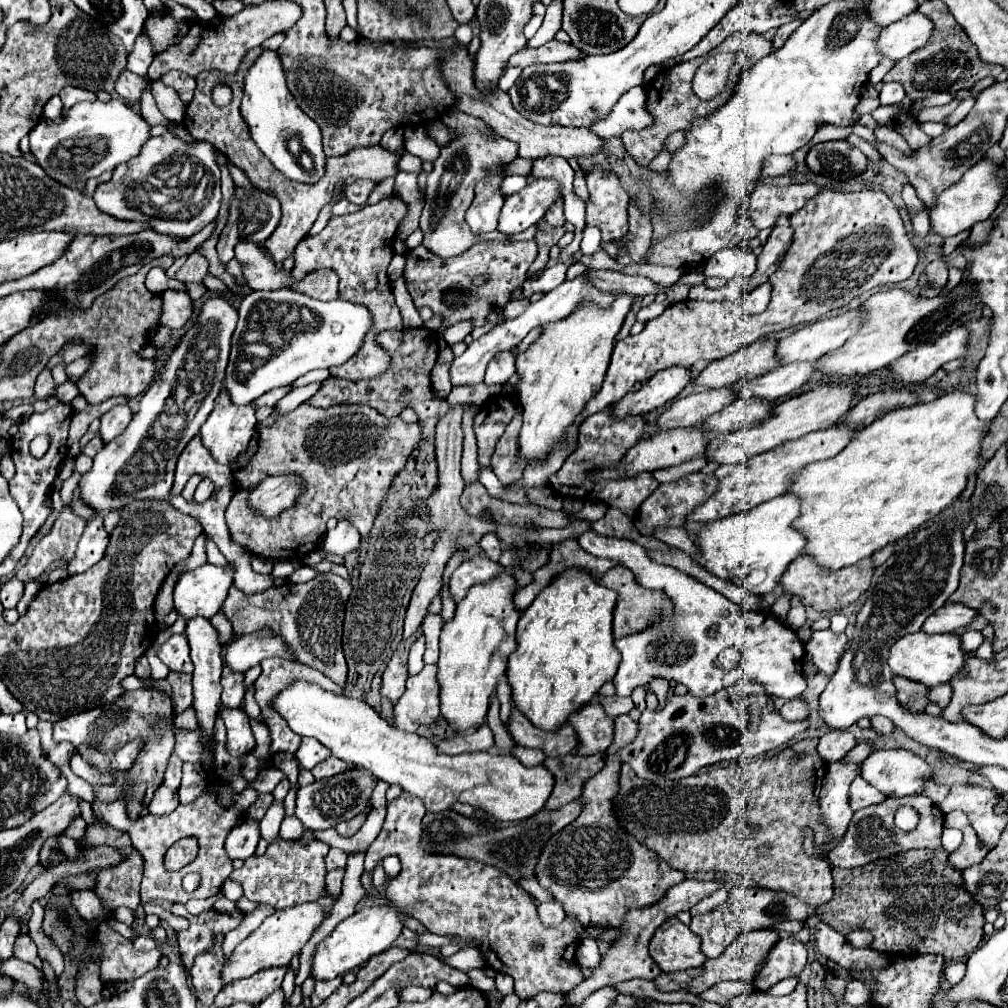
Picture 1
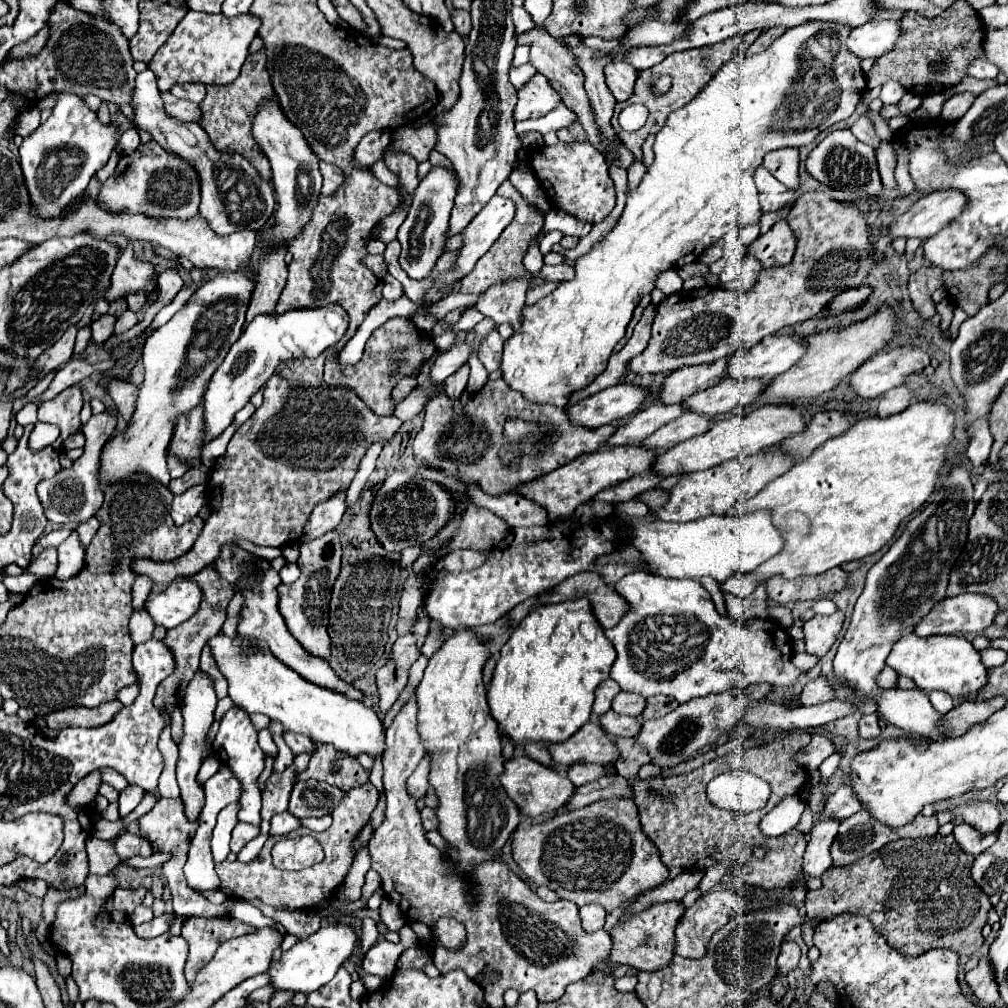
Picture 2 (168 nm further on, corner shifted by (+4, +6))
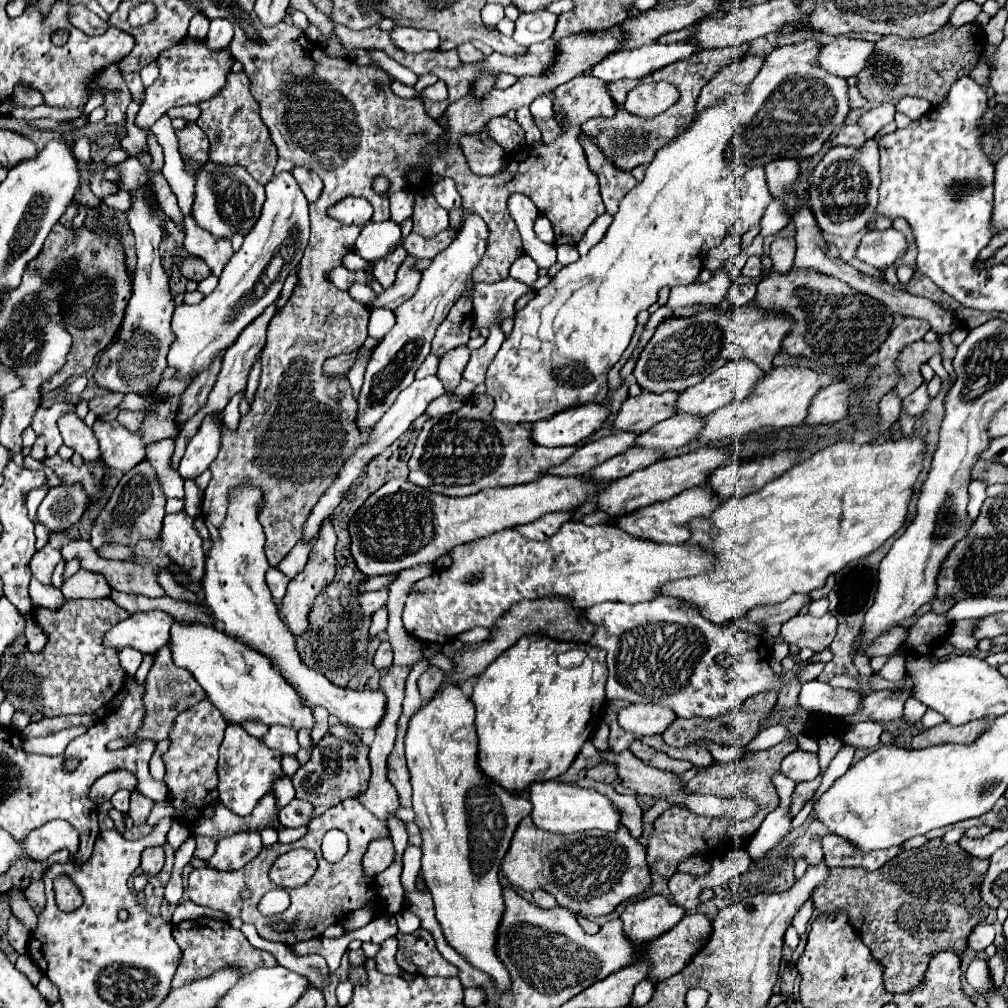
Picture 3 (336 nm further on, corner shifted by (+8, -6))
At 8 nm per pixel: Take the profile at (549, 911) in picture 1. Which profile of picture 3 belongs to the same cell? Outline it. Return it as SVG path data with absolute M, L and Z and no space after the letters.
M536 890L532 896L534 896L534 904L536 904L538 908L550 910L550 908L556 908L556 906L558 906L556 900L554 900L554 896L548 894L548 892L544 892L544 890Z

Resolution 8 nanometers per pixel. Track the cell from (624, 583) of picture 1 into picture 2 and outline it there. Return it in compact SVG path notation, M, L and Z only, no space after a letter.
M580 572L566 578L556 588L542 594L540 604L556 604L576 598L590 600L592 612L602 628L618 624L622 612L626 612L626 602L610 586L606 586L606 582L596 572Z

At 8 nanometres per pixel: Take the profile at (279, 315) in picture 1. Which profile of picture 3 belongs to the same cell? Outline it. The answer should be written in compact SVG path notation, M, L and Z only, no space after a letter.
M218 412L218 416L206 416L206 420L202 420L202 428L196 432L194 440L190 440L186 454L178 466L182 478L196 478L218 456L222 442L222 420L224 412Z

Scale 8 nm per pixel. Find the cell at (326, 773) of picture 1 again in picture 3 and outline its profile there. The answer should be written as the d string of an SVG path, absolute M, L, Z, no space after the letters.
M326 734L312 750L310 760L298 768L292 776L296 798L304 798L314 804L314 816L324 814L328 808L338 806L346 798L356 798L366 790L370 778L368 752L356 750L346 740L340 740L332 734Z

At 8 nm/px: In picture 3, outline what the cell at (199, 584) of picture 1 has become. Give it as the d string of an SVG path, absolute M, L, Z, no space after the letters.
M162 610L138 612L116 624L104 636L106 646L116 646L118 650L124 646L132 646L140 652L158 652L162 646L170 642L170 628L174 618Z

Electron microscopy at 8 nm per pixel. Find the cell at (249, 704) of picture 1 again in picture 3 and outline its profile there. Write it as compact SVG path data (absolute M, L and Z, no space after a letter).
M282 774L282 780L274 780L274 794L278 798L278 806L286 806L294 798L294 788L290 782L290 776Z

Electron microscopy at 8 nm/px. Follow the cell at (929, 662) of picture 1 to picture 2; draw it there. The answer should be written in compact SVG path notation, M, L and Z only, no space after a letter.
M908 634L898 640L898 644L894 644L888 656L888 666L898 674L912 678L920 690L942 690L954 700L958 700L960 696L976 696L988 682L988 668L982 664L980 652L964 636L918 638Z

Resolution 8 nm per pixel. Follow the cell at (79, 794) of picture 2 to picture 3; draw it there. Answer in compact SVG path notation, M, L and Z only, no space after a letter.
M116 770L116 772L108 772L106 776L98 778L98 780L94 782L94 786L90 788L88 796L90 796L90 800L92 800L96 806L102 806L104 802L108 802L108 800L112 798L112 794L114 794L116 790L126 788L126 790L132 792L134 786L136 786L136 778L134 778L130 772L126 772L126 770Z

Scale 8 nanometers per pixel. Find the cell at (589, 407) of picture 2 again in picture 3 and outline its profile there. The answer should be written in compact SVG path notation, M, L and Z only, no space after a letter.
M604 404L576 406L558 416L534 422L532 438L540 446L574 446L598 432L608 420L608 414Z

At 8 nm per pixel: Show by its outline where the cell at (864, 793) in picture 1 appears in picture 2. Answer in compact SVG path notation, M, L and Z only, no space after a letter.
M840 786L828 800L824 806L824 818L834 818L834 820L844 820L852 814L856 814L858 810L862 810L862 804L858 804L858 800L854 800L854 794L848 790L848 786Z

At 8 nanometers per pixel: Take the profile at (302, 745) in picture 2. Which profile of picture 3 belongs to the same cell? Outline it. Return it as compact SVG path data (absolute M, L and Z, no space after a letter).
M280 724L270 726L268 734L262 738L262 742L268 748L278 748L282 754L290 754L294 756L298 752L298 740L296 740L296 732L290 728L284 728Z

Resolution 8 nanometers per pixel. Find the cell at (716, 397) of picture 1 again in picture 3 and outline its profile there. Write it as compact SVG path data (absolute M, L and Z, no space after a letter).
M616 432L612 436L584 444L570 456L570 460L566 460L566 464L560 464L548 472L556 474L556 476L586 474L586 472L590 472L590 468L596 468L596 464L602 464L604 460L630 450L634 446L636 438L638 438L636 432Z

